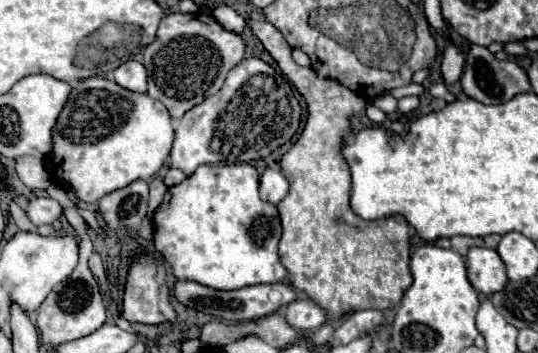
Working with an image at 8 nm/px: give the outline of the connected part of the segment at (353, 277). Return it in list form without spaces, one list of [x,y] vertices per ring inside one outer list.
[[[249,18],[245,22],[253,30],[253,34],[261,40],[261,44],[271,54],[271,58],[277,62],[277,66],[287,76],[287,80],[301,92],[301,96],[307,102],[305,128],[299,140],[281,158],[281,170],[285,178],[289,180],[289,194],[277,204],[281,226],[283,226],[283,236],[279,242],[279,256],[281,256],[283,266],[289,272],[289,280],[293,288],[303,290],[313,302],[325,308],[331,320],[339,320],[343,314],[353,312],[353,310],[365,310],[365,308],[389,310],[389,308],[399,306],[405,290],[413,282],[413,276],[409,270],[407,220],[403,216],[363,220],[349,206],[351,174],[349,174],[349,166],[341,152],[345,146],[343,136],[351,132],[351,116],[365,110],[367,106],[365,98],[347,90],[337,80],[317,76],[313,68],[303,68],[295,64],[291,58],[291,46],[283,38],[283,34],[269,22],[255,22]]]

